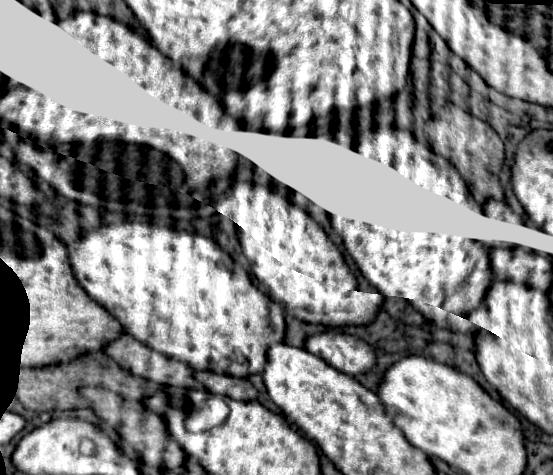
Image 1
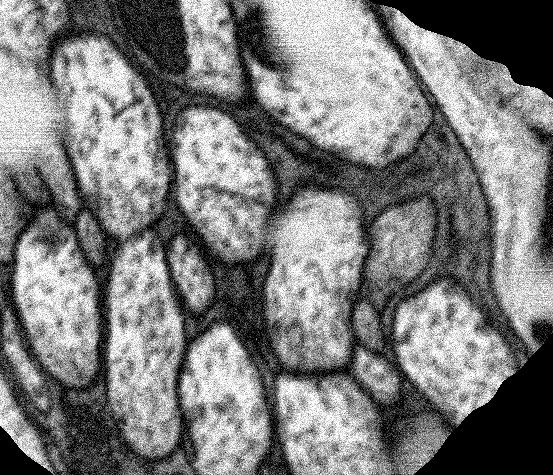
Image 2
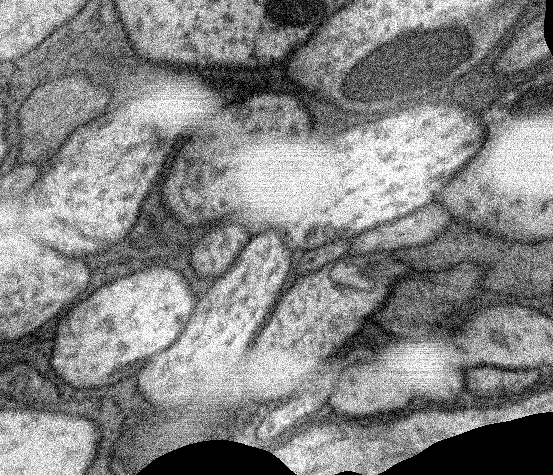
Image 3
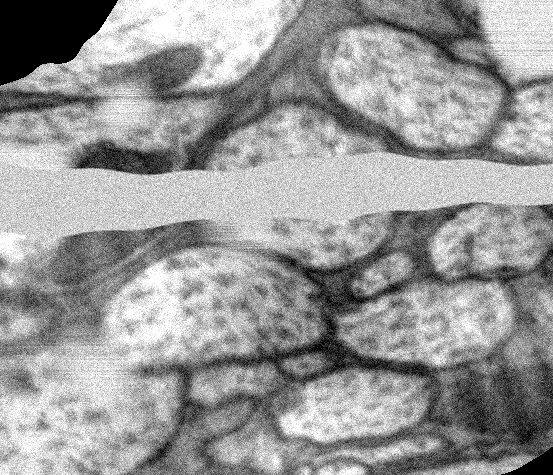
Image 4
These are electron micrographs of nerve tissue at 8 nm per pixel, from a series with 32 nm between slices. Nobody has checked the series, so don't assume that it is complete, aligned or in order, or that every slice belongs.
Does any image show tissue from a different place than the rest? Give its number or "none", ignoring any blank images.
none

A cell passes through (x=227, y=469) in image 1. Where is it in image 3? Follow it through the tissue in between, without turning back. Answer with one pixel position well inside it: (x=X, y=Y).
(x=303, y=324)

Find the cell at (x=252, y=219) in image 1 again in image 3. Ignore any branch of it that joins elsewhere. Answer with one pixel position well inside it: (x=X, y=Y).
(x=223, y=168)

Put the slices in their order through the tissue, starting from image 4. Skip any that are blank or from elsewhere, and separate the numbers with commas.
4, 2, 3, 1

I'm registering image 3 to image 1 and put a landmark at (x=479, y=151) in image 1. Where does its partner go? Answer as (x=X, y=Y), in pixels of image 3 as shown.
(x=50, y=110)

